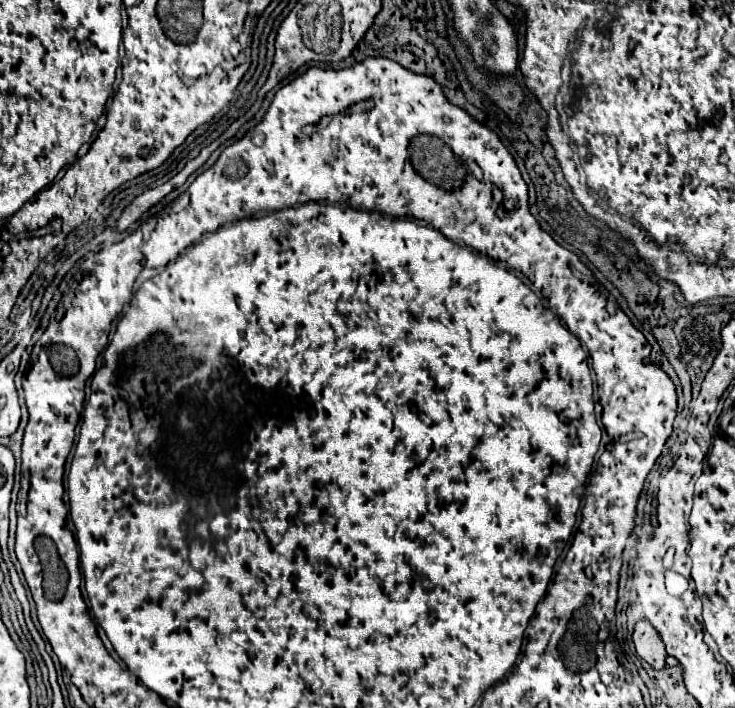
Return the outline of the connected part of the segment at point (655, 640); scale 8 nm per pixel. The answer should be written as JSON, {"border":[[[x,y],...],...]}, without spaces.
{"border":[[[640,621],[634,629],[634,647],[636,647],[636,653],[646,661],[650,663],[654,669],[664,669],[666,667],[666,649],[664,649],[664,643],[658,635],[658,631],[648,623],[648,621]]]}

